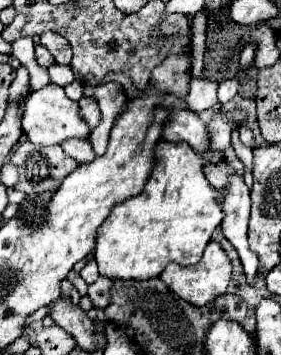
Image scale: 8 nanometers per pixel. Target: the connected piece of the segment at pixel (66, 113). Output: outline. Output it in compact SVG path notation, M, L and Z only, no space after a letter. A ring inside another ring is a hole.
M50 83L38 91L30 91L22 103L22 131L36 145L60 145L68 137L88 137L90 129L78 115L78 103L68 99L64 89Z

